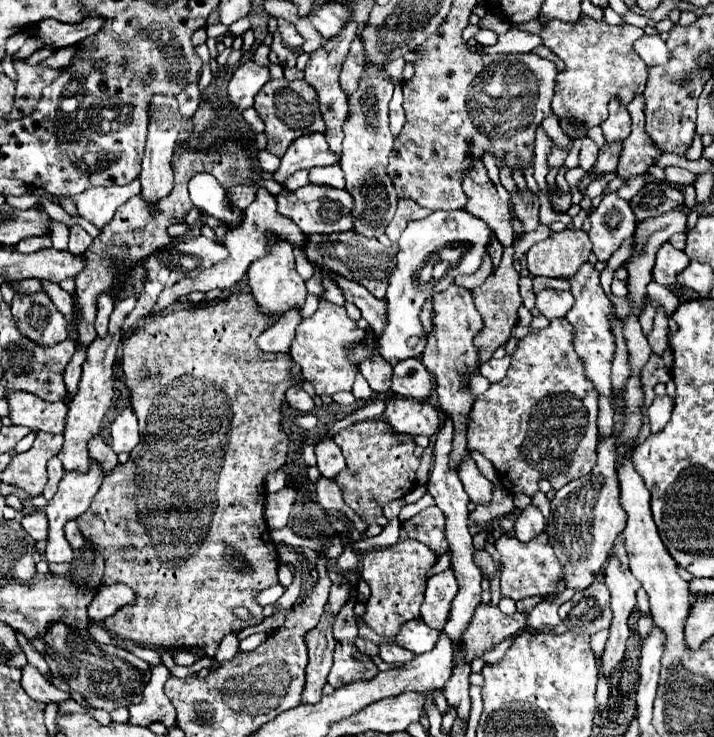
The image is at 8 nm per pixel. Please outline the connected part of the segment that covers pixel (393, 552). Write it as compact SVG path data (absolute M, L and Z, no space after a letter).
M413 539L399 541L385 549L373 549L365 555L363 567L361 567L361 579L369 585L371 597L367 601L367 611L363 615L363 621L383 637L395 637L403 623L419 617L421 599L425 593L427 573L435 565L437 557L429 547L423 543L417 543Z

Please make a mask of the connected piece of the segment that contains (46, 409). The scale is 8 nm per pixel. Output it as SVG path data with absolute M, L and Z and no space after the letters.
M9 393L7 403L11 409L11 419L15 425L27 425L33 431L47 431L47 433L63 433L65 431L65 417L69 407L61 403L45 403L29 393Z

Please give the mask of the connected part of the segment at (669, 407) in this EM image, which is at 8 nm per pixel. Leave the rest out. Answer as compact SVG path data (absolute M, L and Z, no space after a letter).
M655 397L653 405L649 407L649 419L651 419L651 431L659 433L671 419L673 411L673 399L671 397Z

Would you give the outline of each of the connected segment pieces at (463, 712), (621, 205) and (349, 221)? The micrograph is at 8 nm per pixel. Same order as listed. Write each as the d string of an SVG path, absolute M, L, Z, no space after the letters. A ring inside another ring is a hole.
M461 649L455 651L457 655L457 665L453 669L453 675L449 679L449 683L443 687L443 693L449 701L449 705L453 705L457 709L457 715L467 719L469 717L469 709L471 709L471 699L469 699L469 675L471 675L471 667L463 661Z
M617 193L605 195L595 211L589 215L591 229L589 237L593 253L599 261L607 261L613 251L619 249L621 241L635 233L635 213L629 203L619 199Z
M307 185L297 191L287 191L283 189L277 199L277 211L295 221L307 235L311 233L337 233L337 231L353 231L353 199L345 189L333 189L333 187L319 187L319 185Z

